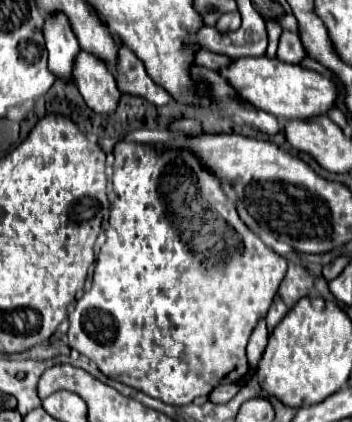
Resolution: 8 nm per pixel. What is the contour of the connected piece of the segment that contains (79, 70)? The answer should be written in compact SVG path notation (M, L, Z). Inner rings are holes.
M80 51L74 59L74 79L86 101L86 105L96 113L114 113L120 91L114 75L104 59L88 51Z

